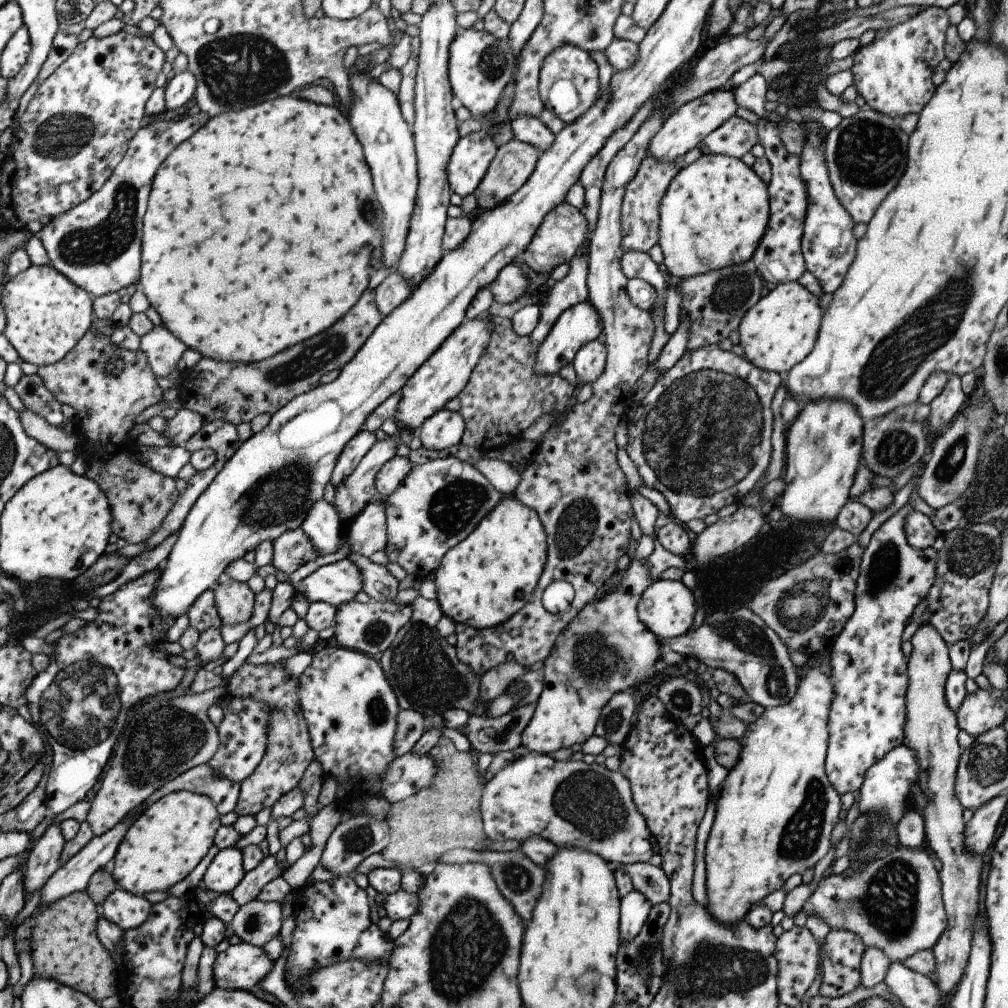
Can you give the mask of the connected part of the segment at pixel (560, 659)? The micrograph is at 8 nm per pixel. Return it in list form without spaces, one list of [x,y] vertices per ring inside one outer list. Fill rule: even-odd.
[[[628,540],[626,554],[629,563],[626,569],[616,570],[619,582],[613,590],[607,592],[602,598],[591,599],[577,612],[570,623],[555,637],[551,652],[544,658],[542,664],[543,684],[542,690],[535,703],[533,716],[521,733],[521,747],[535,750],[541,755],[555,752],[559,748],[568,748],[571,744],[582,744],[591,735],[603,705],[611,695],[619,691],[629,691],[639,683],[649,681],[656,672],[656,664],[660,659],[660,640],[638,619],[637,603],[642,592],[654,581],[649,579],[647,561],[633,558],[637,541]]]

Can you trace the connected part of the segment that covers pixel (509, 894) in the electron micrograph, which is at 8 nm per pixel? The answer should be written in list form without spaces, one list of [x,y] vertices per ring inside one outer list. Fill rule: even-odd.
[[[465,850],[463,852],[463,860],[469,860],[469,862],[483,862],[488,866],[491,876],[496,884],[496,889],[503,894],[515,908],[515,912],[527,922],[531,918],[531,910],[539,898],[539,892],[541,892],[541,884],[544,883],[546,870],[531,862],[521,850],[511,852],[471,852],[471,850]]]

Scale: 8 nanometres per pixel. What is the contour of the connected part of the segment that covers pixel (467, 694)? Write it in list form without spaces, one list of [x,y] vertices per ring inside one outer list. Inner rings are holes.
[[[418,595],[409,604],[412,613],[409,620],[397,631],[389,647],[376,659],[385,675],[389,688],[394,692],[398,707],[401,710],[412,710],[423,716],[441,715],[447,709],[463,709],[471,715],[485,716],[485,711],[491,701],[478,700],[479,677],[475,676],[457,657],[455,647],[451,646],[437,632],[436,624],[441,618],[442,610],[439,603],[433,599],[424,599]]]

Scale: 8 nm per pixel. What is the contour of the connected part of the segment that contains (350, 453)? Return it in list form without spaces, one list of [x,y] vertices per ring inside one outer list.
[[[359,429],[349,440],[343,445],[342,451],[339,453],[335,466],[330,474],[330,481],[335,488],[339,483],[344,481],[346,476],[359,464],[372,444],[375,444],[375,435],[371,431]]]

